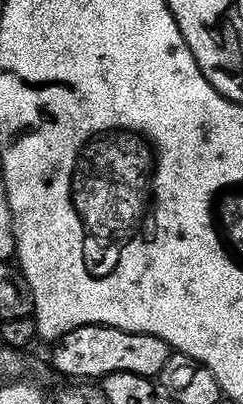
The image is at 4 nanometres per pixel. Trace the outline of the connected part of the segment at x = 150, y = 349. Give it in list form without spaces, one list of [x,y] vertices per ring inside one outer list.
[[[99,324],[72,330],[54,348],[54,368],[62,376],[71,376],[74,382],[100,382],[108,374],[140,374],[151,378],[161,377],[168,366],[172,350],[168,342],[148,334],[132,334]]]

